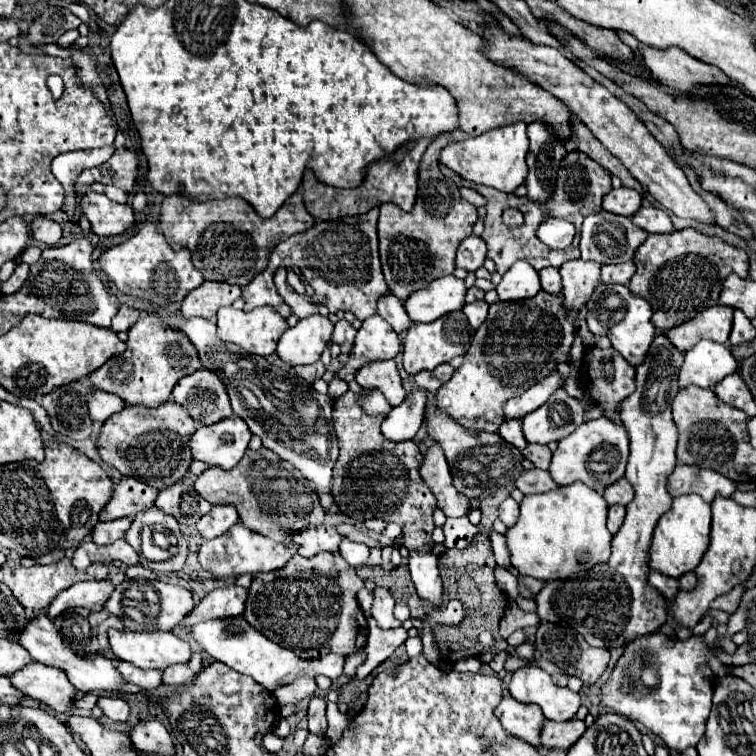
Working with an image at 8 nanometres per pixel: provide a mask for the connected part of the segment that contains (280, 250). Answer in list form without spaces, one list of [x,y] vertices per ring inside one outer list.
[[[373,208],[361,216],[345,216],[329,222],[315,222],[311,230],[281,242],[273,250],[267,268],[243,288],[245,310],[253,310],[259,306],[273,306],[283,318],[291,314],[291,308],[285,304],[285,300],[279,296],[273,284],[275,270],[279,266],[287,266],[301,270],[301,274],[315,290],[313,302],[325,304],[329,312],[351,310],[359,320],[373,316],[377,312],[377,298],[389,292],[385,278],[381,274],[381,262],[377,250],[377,216],[379,208]]]

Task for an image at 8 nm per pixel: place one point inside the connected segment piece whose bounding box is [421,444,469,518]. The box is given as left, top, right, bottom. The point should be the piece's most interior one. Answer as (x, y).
(435, 471)

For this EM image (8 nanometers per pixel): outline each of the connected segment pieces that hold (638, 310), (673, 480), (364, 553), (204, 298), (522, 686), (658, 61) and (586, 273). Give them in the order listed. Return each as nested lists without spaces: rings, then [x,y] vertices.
[[[599,284],[597,286],[597,294],[599,292],[617,292],[627,302],[627,314],[625,314],[625,318],[621,322],[607,326],[605,322],[599,320],[599,316],[595,312],[595,292],[593,292],[591,300],[587,302],[587,308],[589,308],[589,312],[587,312],[587,326],[589,326],[591,334],[595,334],[595,336],[607,336],[611,340],[611,346],[619,354],[623,354],[625,360],[629,360],[633,366],[641,364],[643,358],[645,358],[645,354],[647,354],[647,348],[649,348],[649,344],[653,342],[653,336],[655,336],[655,326],[651,324],[651,306],[649,306],[649,302],[645,302],[645,298],[641,298],[641,296],[635,296],[625,284],[609,284],[609,286]]]
[[[677,464],[667,480],[667,490],[671,496],[695,492],[705,502],[713,502],[717,492],[723,496],[731,496],[735,492],[735,484],[723,474],[717,474],[717,470],[703,470],[699,466]]]
[[[343,538],[339,552],[349,566],[365,566],[369,562],[369,546],[363,542],[351,542],[349,538]]]
[[[203,282],[203,286],[191,290],[183,304],[181,314],[187,318],[201,316],[201,318],[213,318],[221,306],[233,304],[241,296],[241,288],[225,282]]]
[[[531,664],[513,672],[509,692],[519,702],[537,704],[547,720],[571,720],[579,710],[579,694],[569,688],[559,688],[551,682],[551,676],[539,666]]]
[[[641,46],[641,60],[651,70],[659,82],[675,90],[691,90],[697,84],[731,84],[731,80],[717,68],[709,66],[689,54],[685,50],[671,46],[665,50],[657,50],[653,46]]]
[[[569,260],[561,266],[561,278],[563,278],[563,296],[565,296],[565,308],[579,310],[591,296],[593,288],[601,282],[599,274],[601,266],[597,262],[589,260]]]

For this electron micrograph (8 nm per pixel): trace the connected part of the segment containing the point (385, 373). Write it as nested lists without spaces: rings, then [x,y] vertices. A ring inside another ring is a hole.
[[[383,360],[383,362],[367,362],[365,366],[361,366],[361,370],[357,370],[355,380],[361,386],[371,386],[371,388],[379,388],[385,398],[389,400],[391,406],[399,406],[405,398],[405,388],[401,386],[401,378],[397,374],[395,362],[393,360]]]

